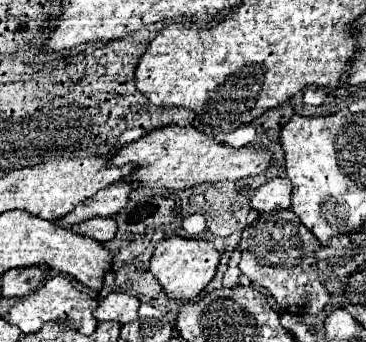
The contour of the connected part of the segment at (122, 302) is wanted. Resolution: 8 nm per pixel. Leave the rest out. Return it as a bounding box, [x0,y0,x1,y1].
[95,293,139,325]

